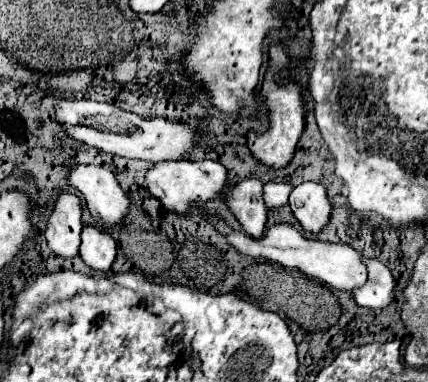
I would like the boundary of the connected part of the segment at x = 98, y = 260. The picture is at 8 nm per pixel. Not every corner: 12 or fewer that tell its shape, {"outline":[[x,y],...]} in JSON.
{"outline":[[82,228],[80,258],[94,270],[108,272],[116,258],[110,234]]}

